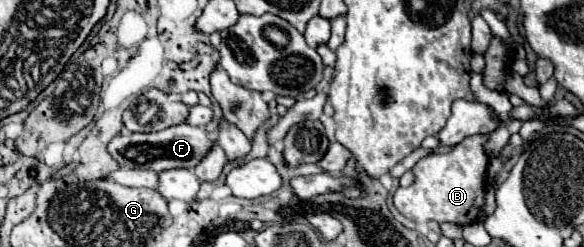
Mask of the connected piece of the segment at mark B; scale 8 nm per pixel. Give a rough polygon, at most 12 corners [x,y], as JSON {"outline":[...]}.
{"outline":[[488,135],[412,169],[394,205],[416,223],[464,227],[484,203]]}

